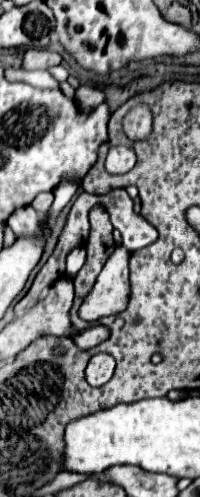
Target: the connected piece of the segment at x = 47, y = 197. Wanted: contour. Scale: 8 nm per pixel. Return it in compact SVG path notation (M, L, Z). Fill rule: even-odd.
M41 192L34 198L30 205L42 216L47 212L48 208L50 208L53 200L52 192Z

